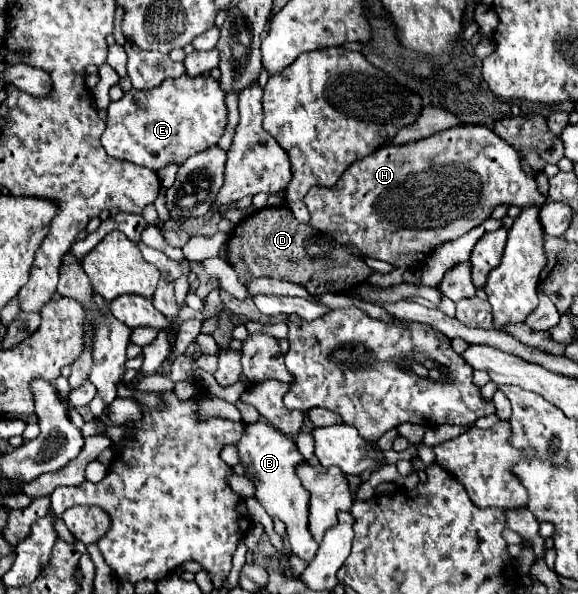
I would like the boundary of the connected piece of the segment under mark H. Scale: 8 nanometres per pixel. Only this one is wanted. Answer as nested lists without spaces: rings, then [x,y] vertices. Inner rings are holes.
[[[478,124],[478,126],[456,126],[456,128],[450,128],[450,130],[444,130],[444,132],[438,132],[434,136],[428,136],[428,138],[422,138],[422,140],[416,140],[416,142],[408,142],[408,144],[400,144],[400,146],[394,146],[394,144],[388,144],[388,146],[382,146],[378,148],[378,152],[374,152],[372,156],[366,156],[362,160],[356,160],[348,170],[346,174],[342,174],[342,178],[338,180],[338,184],[334,188],[310,188],[310,192],[304,196],[304,204],[308,206],[310,210],[310,224],[320,230],[320,232],[326,232],[330,234],[334,240],[338,240],[342,246],[354,246],[358,248],[364,256],[368,258],[376,258],[376,260],[384,260],[388,264],[392,264],[394,268],[406,268],[406,270],[420,270],[426,262],[426,258],[434,252],[436,246],[442,246],[446,244],[448,240],[456,240],[458,236],[466,234],[468,230],[472,230],[474,226],[482,224],[486,218],[490,218],[492,210],[496,206],[530,206],[530,204],[536,204],[536,206],[542,206],[546,202],[546,198],[538,192],[536,188],[536,180],[532,176],[528,176],[522,166],[520,166],[520,156],[518,152],[508,144],[504,142],[496,132],[492,132],[488,126],[484,124]]]

